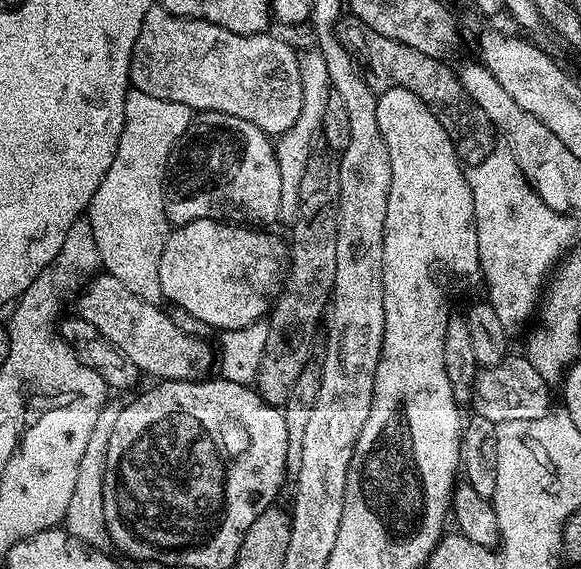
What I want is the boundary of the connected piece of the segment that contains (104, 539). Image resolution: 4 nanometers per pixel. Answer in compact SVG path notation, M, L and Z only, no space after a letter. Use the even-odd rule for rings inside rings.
M107 399L106 405L96 417L96 426L92 426L92 435L88 437L84 455L80 457L80 470L76 470L76 487L72 490L72 499L68 501L68 510L64 527L70 535L95 550L106 550L111 547L110 535L104 522L104 470L108 462L108 438L116 427L116 418L120 418L122 404Z

